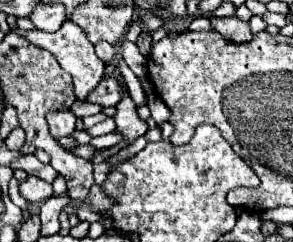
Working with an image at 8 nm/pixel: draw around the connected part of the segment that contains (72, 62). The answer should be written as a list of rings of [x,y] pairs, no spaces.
[[[66,21],[62,25],[62,29],[54,31],[54,33],[46,33],[46,31],[22,31],[22,29],[16,29],[18,35],[22,37],[28,37],[34,45],[40,45],[42,49],[48,49],[56,61],[60,63],[60,67],[64,71],[68,71],[74,79],[74,93],[76,93],[76,99],[84,101],[86,95],[100,83],[100,79],[104,77],[104,63],[96,57],[94,53],[94,45],[88,41],[86,33],[72,21]]]

